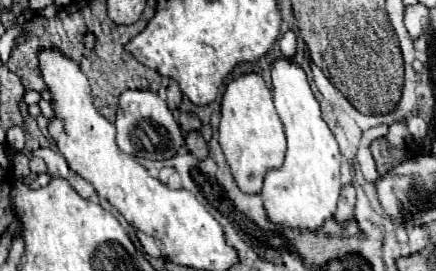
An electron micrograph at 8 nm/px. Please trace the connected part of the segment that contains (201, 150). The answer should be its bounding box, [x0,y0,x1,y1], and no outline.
[185,131,209,161]

